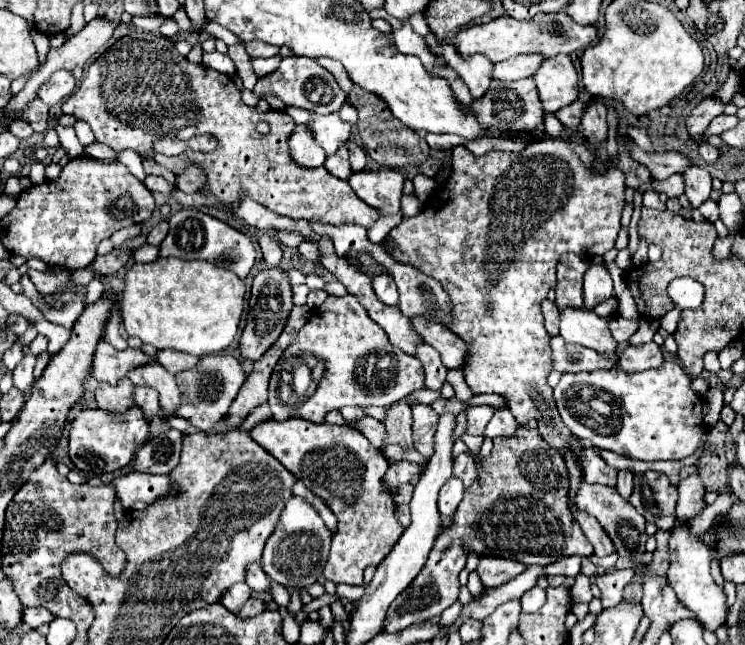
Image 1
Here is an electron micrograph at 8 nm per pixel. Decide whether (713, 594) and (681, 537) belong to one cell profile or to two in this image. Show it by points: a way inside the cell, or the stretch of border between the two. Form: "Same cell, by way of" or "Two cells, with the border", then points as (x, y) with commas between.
Same cell, by way of (688, 572)

